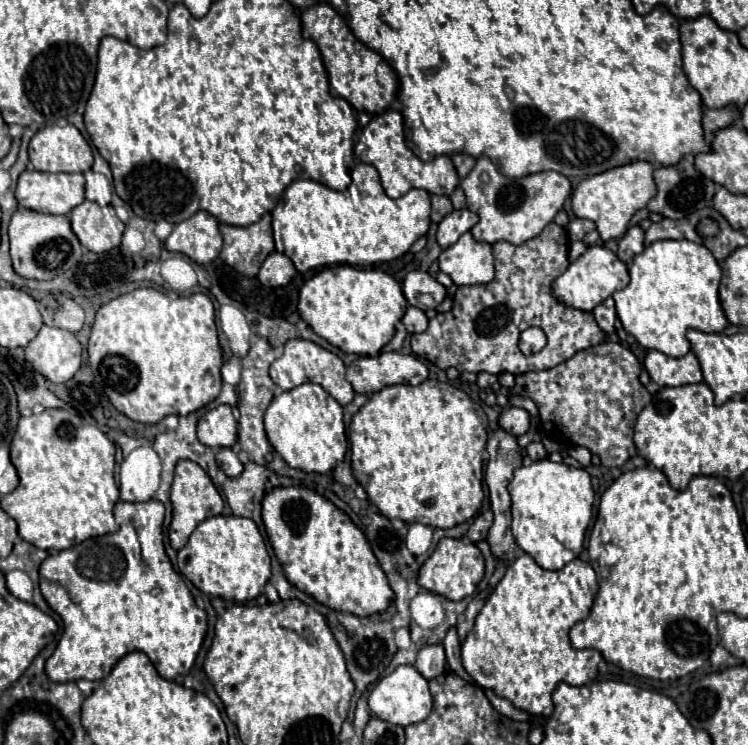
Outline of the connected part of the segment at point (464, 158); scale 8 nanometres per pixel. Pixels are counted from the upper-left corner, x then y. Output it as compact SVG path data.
M457 153L457 155L451 155L451 161L455 163L455 169L457 169L457 175L459 179L463 179L471 167L475 165L475 159L471 155L465 155L465 153Z

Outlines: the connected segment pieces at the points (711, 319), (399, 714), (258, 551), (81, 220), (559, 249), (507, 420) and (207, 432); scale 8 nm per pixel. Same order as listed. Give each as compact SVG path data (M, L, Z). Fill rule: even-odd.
M655 241L643 249L643 253L635 255L629 265L629 285L613 293L617 317L623 323L623 329L633 335L639 345L645 349L657 349L671 357L683 357L689 353L689 341L685 337L687 329L699 329L707 333L721 333L727 327L727 317L723 315L717 287L721 281L721 267L707 247L691 241Z
M401 665L397 667L391 675L383 677L375 689L369 695L369 709L383 721L389 721L393 725L413 725L413 723L421 723L423 719L427 719L429 711L431 711L431 693L429 693L429 685L427 679L413 667L413 665Z
M217 515L199 523L187 545L179 551L177 565L181 575L205 595L237 603L261 595L271 577L271 559L257 525L235 515Z
M83 201L71 211L71 227L81 245L93 253L119 247L125 229L113 206L101 207L93 201Z
M549 223L541 235L523 245L495 243L495 279L487 285L459 287L453 295L453 307L447 313L437 313L427 331L411 337L411 349L417 357L435 363L439 369L455 367L469 373L513 373L551 369L577 351L595 347L605 341L591 313L583 313L561 305L551 295L551 283L569 267L567 231L557 223ZM539 327L547 335L547 345L535 355L523 355L517 347L521 331Z
M505 407L499 415L499 427L515 437L523 435L529 429L529 421L531 415L525 409L517 409L517 407Z
M229 405L209 409L197 423L197 437L211 449L233 447L237 441L237 421Z

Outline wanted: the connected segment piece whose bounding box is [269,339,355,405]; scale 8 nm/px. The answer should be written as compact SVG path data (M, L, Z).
M289 339L285 343L283 355L277 357L271 363L269 375L271 375L273 383L277 387L281 387L283 391L289 391L289 389L293 389L293 387L297 387L297 385L301 385L305 381L311 381L311 383L321 385L339 405L347 405L355 397L355 391L353 391L351 383L345 379L345 365L343 365L343 361L335 353L331 353L331 351L311 343L307 339Z

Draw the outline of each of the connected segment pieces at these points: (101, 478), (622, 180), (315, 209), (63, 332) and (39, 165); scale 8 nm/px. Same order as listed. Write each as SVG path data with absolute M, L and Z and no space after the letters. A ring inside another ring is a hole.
M45 409L39 415L19 419L11 441L11 463L19 475L19 487L1 497L1 507L17 521L19 535L27 543L45 551L63 551L89 537L115 533L119 525L113 519L113 505L119 501L115 483L115 445L95 425L85 423L79 415L65 409Z
M633 161L623 167L609 169L605 173L593 175L583 179L571 197L571 209L577 217L589 219L597 225L599 237L603 241L619 239L629 229L631 217L643 209L649 199L655 195L655 181L653 181L653 165L647 161Z
M365 163L358 164L351 171L351 187L345 191L333 191L317 181L293 181L281 195L277 207L273 209L273 239L275 250L285 253L299 273L309 269L327 267L327 265L353 265L353 267L369 267L377 263L387 263L405 255L411 245L427 233L429 229L429 193L423 189L411 189L399 199L391 199L385 195L379 173L375 167Z
M43 325L37 337L25 347L25 359L31 363L31 367L41 373L51 383L65 383L69 381L81 367L81 343L77 337L67 329L55 329Z
M51 125L33 135L29 161L37 171L87 173L93 165L93 151L75 125Z

